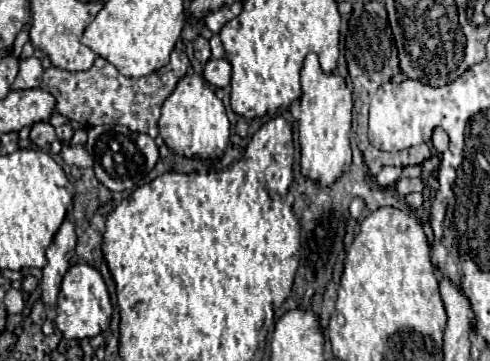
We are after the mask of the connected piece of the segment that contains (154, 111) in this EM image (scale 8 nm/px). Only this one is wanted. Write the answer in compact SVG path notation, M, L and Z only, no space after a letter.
M182 49L170 53L170 61L158 71L146 77L124 77L118 69L102 57L96 57L94 65L82 73L70 73L58 67L50 67L42 75L42 89L56 97L56 111L72 121L78 121L84 129L92 125L124 125L130 131L146 133L150 137L158 135L158 119L162 103L176 89L178 81L186 75L190 67L188 55Z

